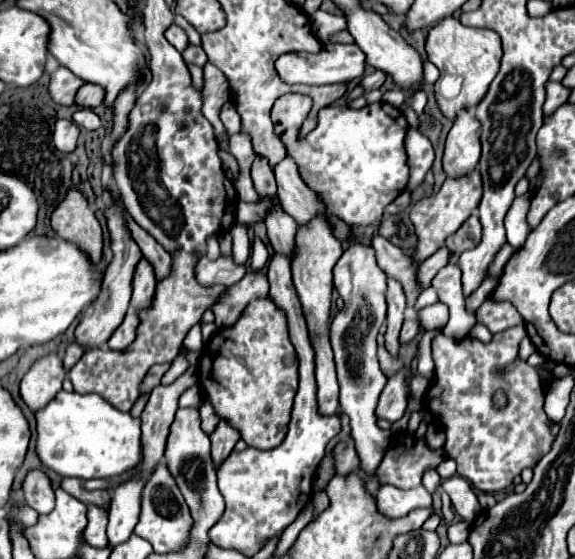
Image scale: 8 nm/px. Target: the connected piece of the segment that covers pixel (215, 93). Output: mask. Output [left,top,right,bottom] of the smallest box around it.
[203,63,229,151]

